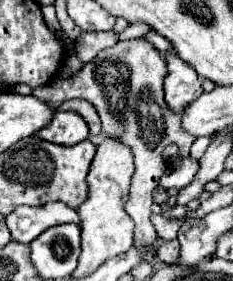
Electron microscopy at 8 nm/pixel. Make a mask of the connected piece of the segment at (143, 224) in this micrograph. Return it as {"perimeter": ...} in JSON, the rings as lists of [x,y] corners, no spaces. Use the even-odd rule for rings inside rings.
{"perimeter":[[[126,40],[118,42],[116,46],[110,46],[108,50],[102,50],[92,62],[88,62],[80,72],[74,76],[62,80],[54,78],[52,82],[34,88],[32,94],[40,100],[52,102],[52,106],[60,106],[64,100],[72,98],[84,98],[98,110],[98,116],[102,120],[102,134],[106,138],[118,138],[118,142],[124,142],[134,152],[136,172],[132,176],[132,188],[130,188],[130,200],[126,204],[128,216],[136,222],[134,230],[134,244],[143,248],[156,248],[158,236],[154,230],[154,224],[150,222],[150,206],[152,206],[152,192],[158,186],[158,178],[166,171],[166,164],[162,159],[162,148],[166,144],[178,144],[180,154],[188,156],[188,150],[194,142],[190,134],[186,134],[180,126],[180,114],[172,112],[168,104],[164,102],[164,90],[162,82],[166,70],[166,60],[160,56],[156,48],[152,48],[144,40]],[[142,92],[146,92],[146,110],[142,108]]]}

